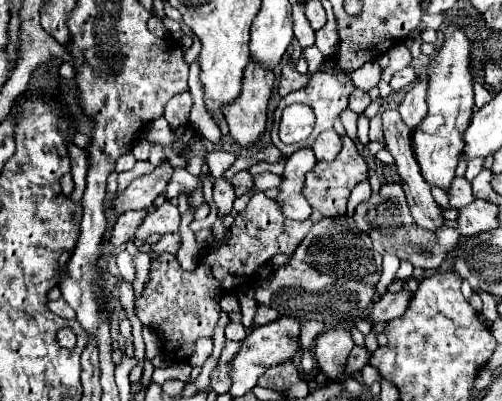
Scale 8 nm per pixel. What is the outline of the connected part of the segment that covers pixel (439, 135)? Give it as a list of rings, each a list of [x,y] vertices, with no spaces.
[[[450,22],[444,28],[444,44],[428,66],[428,116],[414,128],[414,156],[420,172],[430,186],[448,190],[454,180],[454,170],[464,148],[462,134],[474,112],[474,82],[470,74],[470,40],[462,24]]]

